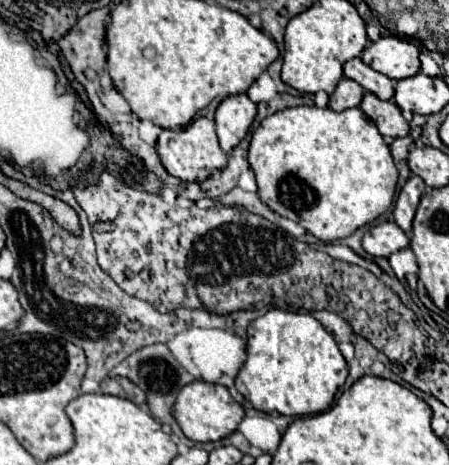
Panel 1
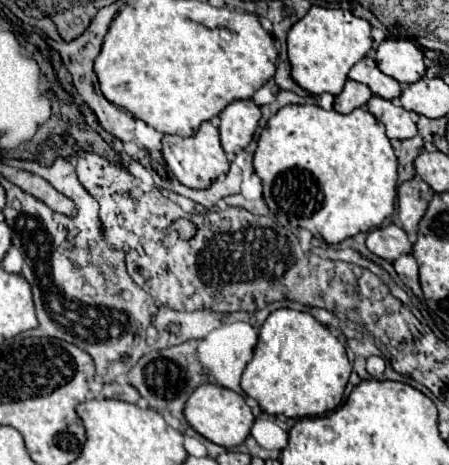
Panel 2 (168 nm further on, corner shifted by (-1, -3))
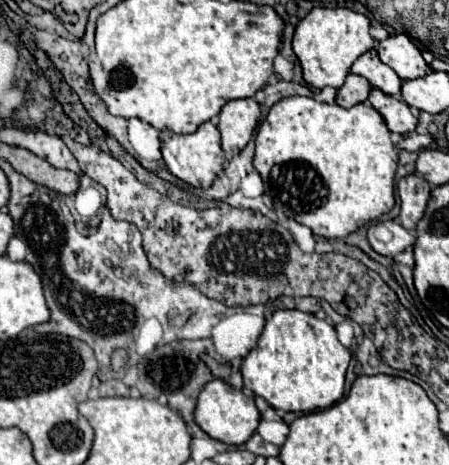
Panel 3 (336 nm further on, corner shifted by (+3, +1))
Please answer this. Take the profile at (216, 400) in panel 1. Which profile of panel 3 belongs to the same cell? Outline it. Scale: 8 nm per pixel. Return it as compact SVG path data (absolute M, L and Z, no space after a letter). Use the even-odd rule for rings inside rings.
M214 378L210 384L206 384L206 388L200 392L198 396L198 404L196 404L196 424L214 440L220 440L224 444L232 444L232 446L240 446L244 444L258 428L260 424L260 412L254 404L252 396L246 396L244 392L232 388L230 384L226 384L220 378Z

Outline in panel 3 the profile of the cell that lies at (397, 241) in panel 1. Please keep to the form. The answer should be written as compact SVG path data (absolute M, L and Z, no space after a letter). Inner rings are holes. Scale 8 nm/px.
M386 220L368 228L368 242L382 256L396 256L414 244L414 236L396 220Z

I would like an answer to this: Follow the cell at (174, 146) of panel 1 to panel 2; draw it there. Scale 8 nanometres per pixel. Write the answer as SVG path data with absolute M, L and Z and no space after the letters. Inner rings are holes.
M204 122L194 136L164 136L162 138L162 156L168 170L188 188L208 188L220 174L228 172L228 160L220 146L218 128L210 122Z

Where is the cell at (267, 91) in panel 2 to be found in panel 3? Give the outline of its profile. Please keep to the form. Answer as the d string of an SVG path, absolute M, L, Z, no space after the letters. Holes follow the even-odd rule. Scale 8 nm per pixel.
M256 92L254 98L230 100L220 112L220 134L222 148L228 156L236 156L252 138L254 128L260 120L260 106L264 102L264 92Z

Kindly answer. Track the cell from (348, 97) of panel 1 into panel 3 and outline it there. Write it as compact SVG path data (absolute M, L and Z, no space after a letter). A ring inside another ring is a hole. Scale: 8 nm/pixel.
M348 74L344 86L336 94L336 104L340 104L342 108L352 108L354 104L366 102L370 90L372 90L372 86L366 78L362 78L358 74Z

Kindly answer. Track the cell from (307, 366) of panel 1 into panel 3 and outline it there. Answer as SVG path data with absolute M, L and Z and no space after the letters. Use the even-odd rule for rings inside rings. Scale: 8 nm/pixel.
M276 310L268 318L256 348L252 348L242 362L244 388L250 388L256 396L266 398L272 408L284 412L312 412L330 408L344 394L344 374L350 358L352 352L340 344L334 326L328 320L318 320L314 314L306 314L300 310Z

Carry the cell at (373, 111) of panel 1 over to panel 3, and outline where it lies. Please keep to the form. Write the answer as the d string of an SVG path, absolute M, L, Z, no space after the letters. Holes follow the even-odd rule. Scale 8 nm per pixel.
M374 88L370 92L368 102L384 116L390 132L398 132L398 134L414 132L414 128L418 124L418 118L414 118L414 114L410 112L410 108L404 100L398 100L394 96L388 96L382 90Z

